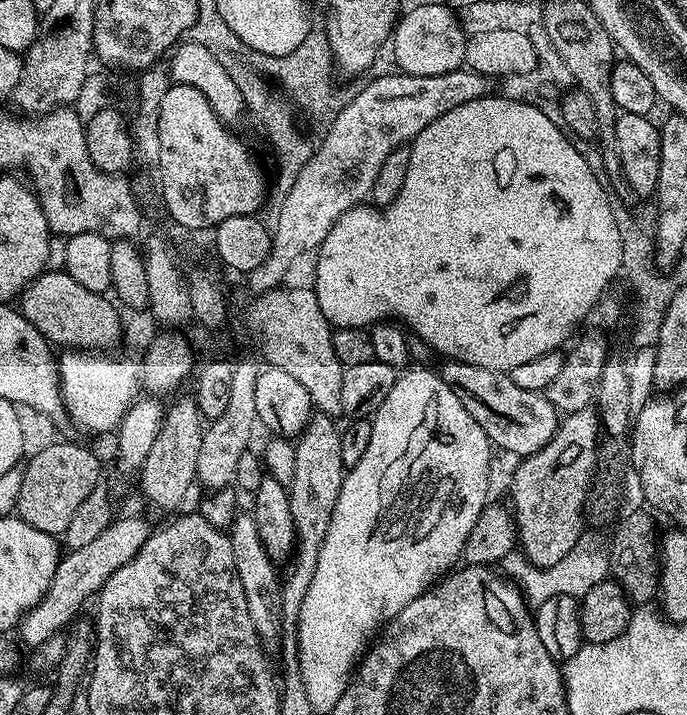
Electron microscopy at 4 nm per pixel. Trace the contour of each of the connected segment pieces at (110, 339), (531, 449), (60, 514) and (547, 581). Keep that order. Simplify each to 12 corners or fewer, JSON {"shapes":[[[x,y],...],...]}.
{"shapes":[[[45,270],[18,297],[53,346],[112,350],[122,316],[107,295]],[[445,359],[438,375],[499,451],[523,458],[556,433],[543,392]],[[48,444],[22,468],[15,511],[63,537],[101,483],[80,444]],[[584,544],[546,568],[515,548],[498,568],[529,609],[582,597],[609,575],[607,555]]]}

